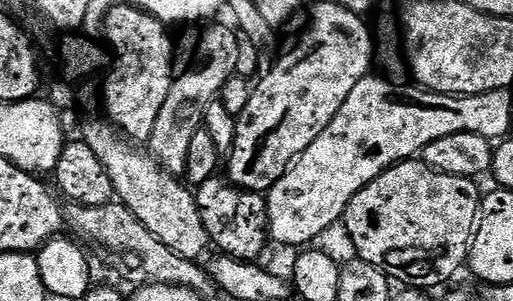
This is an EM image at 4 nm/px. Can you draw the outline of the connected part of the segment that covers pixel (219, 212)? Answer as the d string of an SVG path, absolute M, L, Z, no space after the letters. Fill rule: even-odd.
M213 176L195 187L194 193L209 243L215 249L217 246L220 254L228 254L231 258L243 262L256 262L264 250L264 245L269 245L270 242L267 197L254 190L241 190L220 176Z

